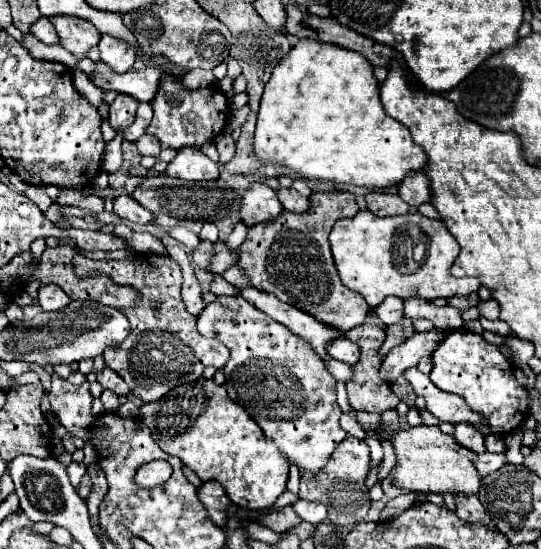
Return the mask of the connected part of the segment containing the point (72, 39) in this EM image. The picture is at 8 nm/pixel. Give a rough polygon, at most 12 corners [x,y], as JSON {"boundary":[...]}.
{"boundary":[[52,17],[60,45],[84,59],[100,41],[80,17]]}

